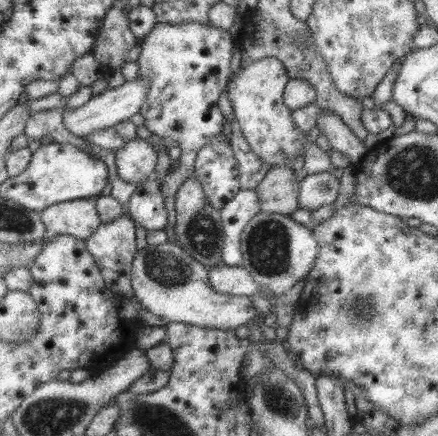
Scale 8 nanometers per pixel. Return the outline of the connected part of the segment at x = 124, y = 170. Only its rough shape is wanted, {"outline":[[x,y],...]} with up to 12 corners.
{"outline":[[135,137],[114,153],[117,176],[127,184],[154,172],[156,152]]}

